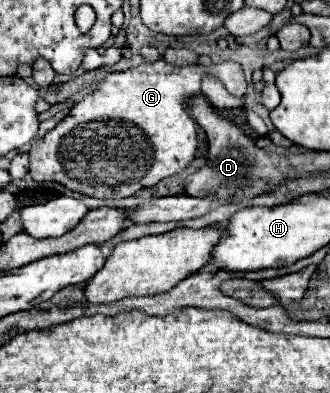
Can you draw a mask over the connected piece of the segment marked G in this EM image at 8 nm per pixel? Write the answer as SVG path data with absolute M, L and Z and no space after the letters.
M159 60L155 64L145 64L141 62L139 66L135 68L129 68L129 70L123 70L123 72L111 72L107 74L99 84L97 88L87 94L83 100L79 100L71 112L53 128L49 130L43 138L39 138L31 150L29 150L29 174L33 180L37 182L59 182L63 184L65 188L77 192L77 194L83 194L83 196L93 196L93 198L127 198L127 196L133 196L135 192L139 192L141 188L151 188L155 186L159 180L167 178L167 176L173 176L173 174L179 174L183 172L191 160L195 158L195 150L197 150L197 122L193 120L193 116L187 112L187 100L193 98L193 96L199 96L201 94L201 76L207 74L209 68L207 66L199 66L199 64L191 64L191 66L173 66L165 60Z

